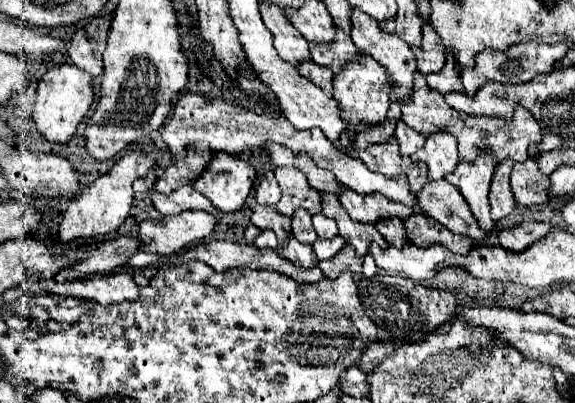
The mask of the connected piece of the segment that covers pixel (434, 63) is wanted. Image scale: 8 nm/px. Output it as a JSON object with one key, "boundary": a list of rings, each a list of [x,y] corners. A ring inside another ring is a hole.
{"boundary":[[[424,24],[422,32],[424,32],[422,48],[414,48],[414,54],[418,60],[418,70],[422,74],[440,72],[446,62],[446,48],[430,24]]]}

